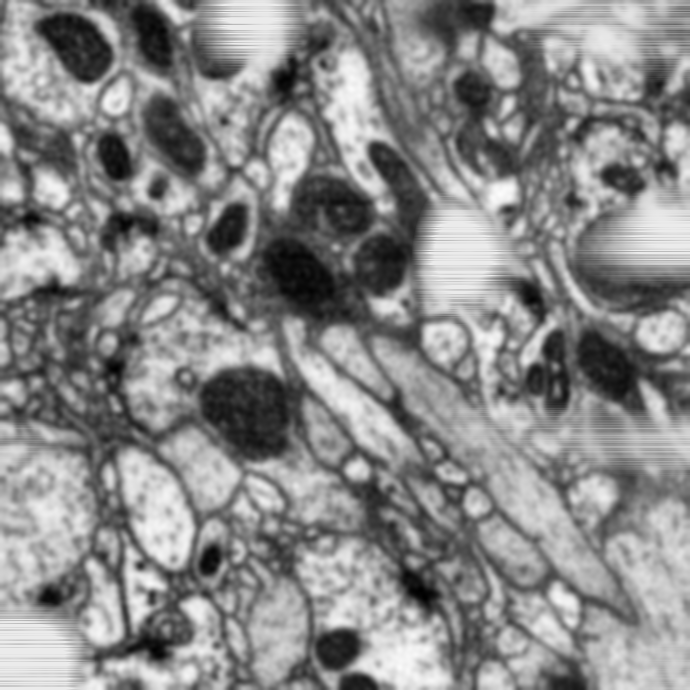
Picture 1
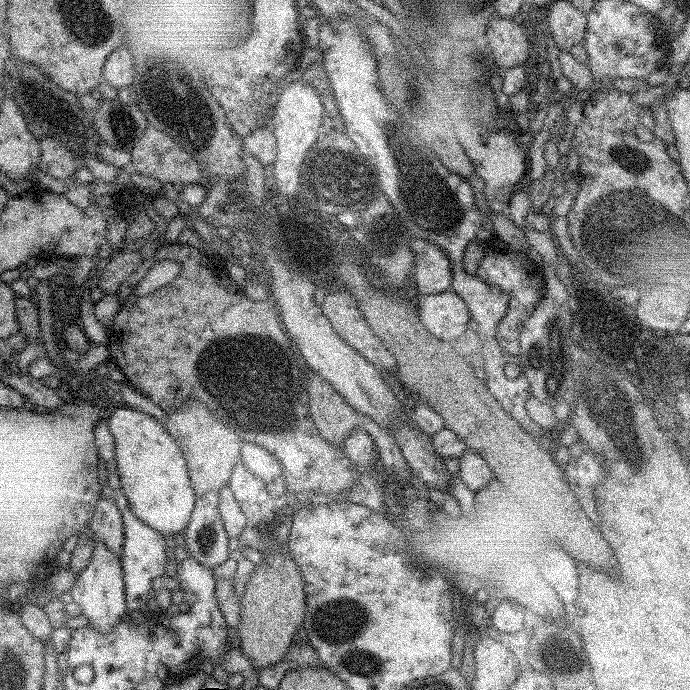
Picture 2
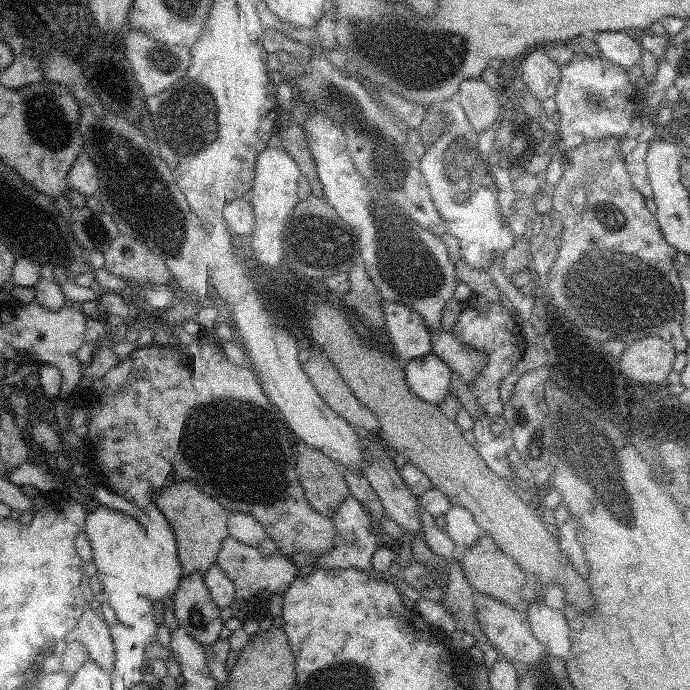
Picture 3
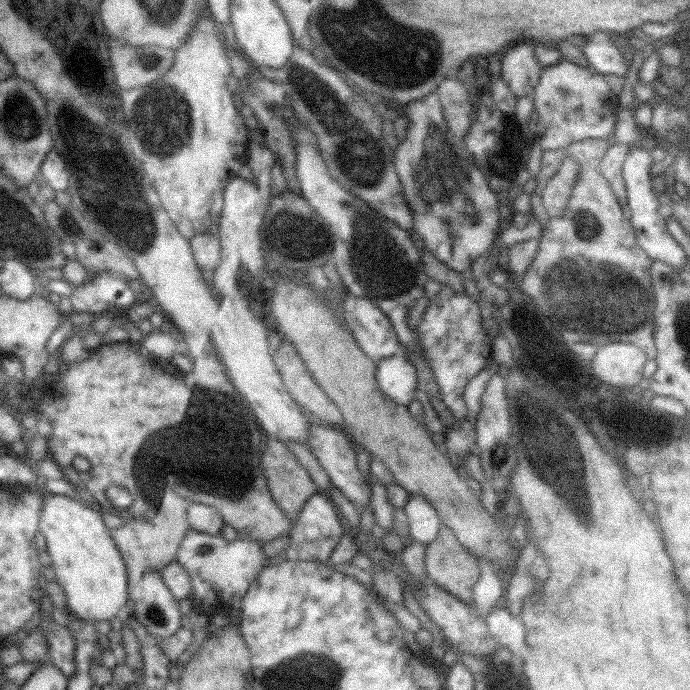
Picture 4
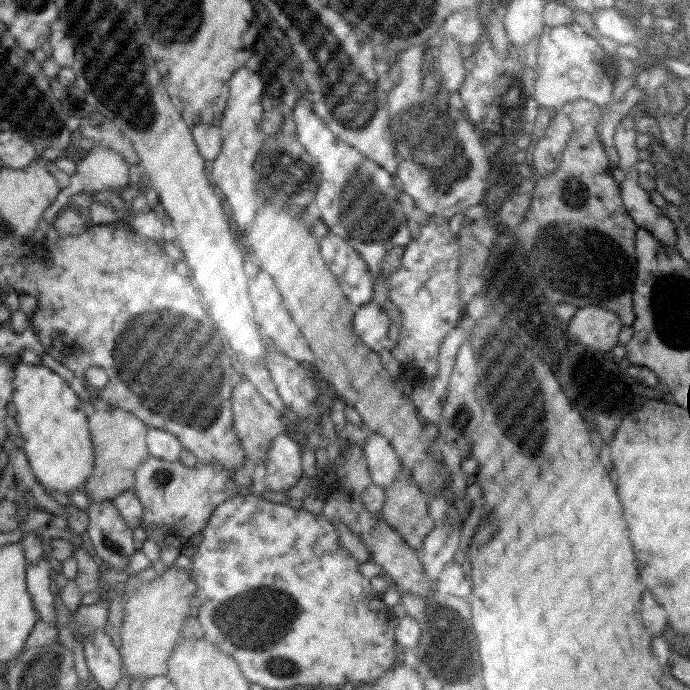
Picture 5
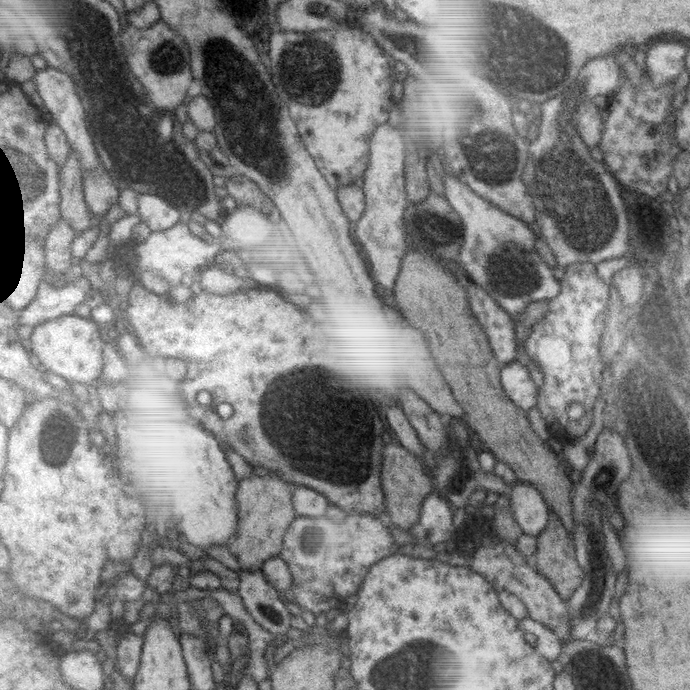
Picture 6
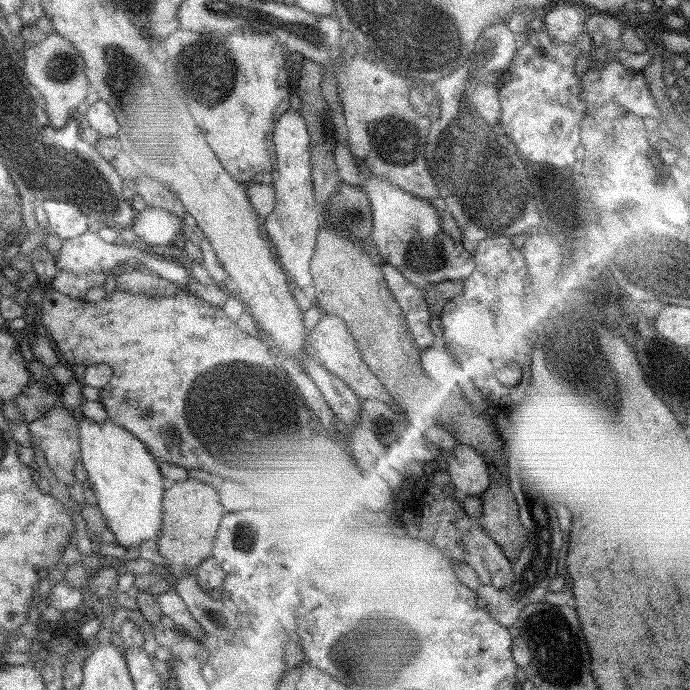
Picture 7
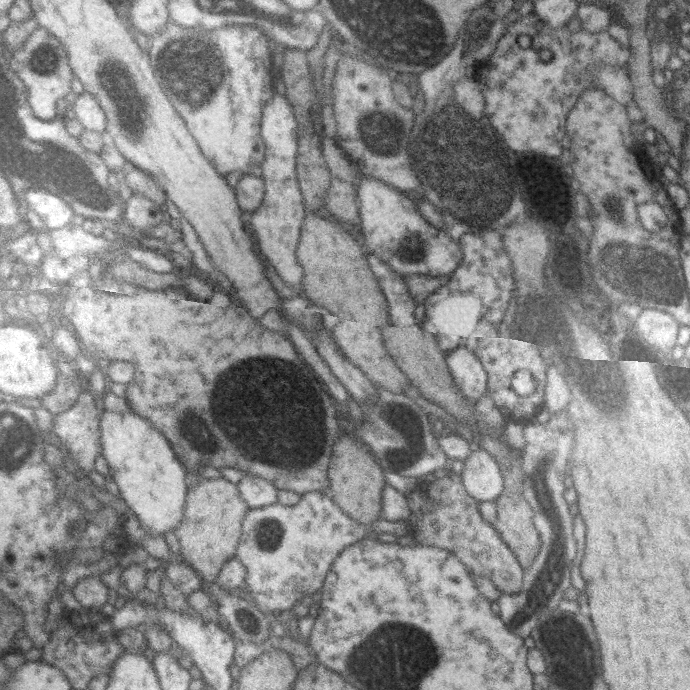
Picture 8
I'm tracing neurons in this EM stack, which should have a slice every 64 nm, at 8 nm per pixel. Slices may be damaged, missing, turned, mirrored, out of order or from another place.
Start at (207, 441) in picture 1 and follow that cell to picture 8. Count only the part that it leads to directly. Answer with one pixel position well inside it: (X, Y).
(209, 536)

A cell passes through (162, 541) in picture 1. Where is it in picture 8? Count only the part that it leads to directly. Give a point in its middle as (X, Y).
(142, 465)

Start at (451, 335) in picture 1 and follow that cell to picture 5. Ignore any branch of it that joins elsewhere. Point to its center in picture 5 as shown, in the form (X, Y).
(370, 322)

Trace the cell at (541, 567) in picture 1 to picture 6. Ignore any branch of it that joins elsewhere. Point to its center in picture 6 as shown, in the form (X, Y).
(555, 559)

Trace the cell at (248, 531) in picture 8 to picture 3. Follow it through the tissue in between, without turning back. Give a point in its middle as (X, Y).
(256, 579)

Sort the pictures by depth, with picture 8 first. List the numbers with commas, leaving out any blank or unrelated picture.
8, 7, 6, 5, 4, 3, 2, 1

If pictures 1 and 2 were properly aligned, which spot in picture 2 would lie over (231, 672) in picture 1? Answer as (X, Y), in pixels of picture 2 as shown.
(228, 641)

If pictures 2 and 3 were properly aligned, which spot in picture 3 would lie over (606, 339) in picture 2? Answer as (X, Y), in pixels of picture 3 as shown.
(590, 393)

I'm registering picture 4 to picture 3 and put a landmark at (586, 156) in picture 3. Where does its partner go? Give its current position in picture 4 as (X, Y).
(562, 158)

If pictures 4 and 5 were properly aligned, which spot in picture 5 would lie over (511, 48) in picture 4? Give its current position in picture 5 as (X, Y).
(514, 3)

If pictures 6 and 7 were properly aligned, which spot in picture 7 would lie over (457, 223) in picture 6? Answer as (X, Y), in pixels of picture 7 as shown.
(365, 207)

